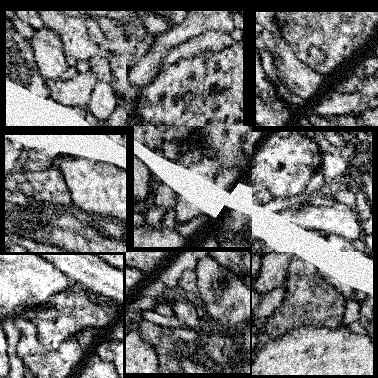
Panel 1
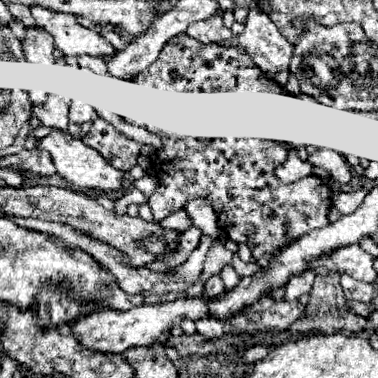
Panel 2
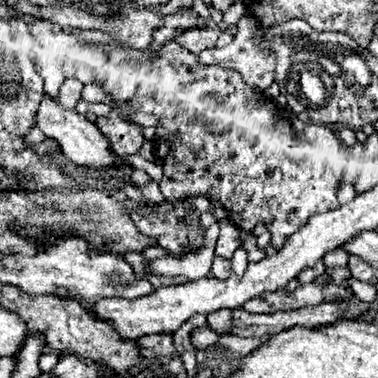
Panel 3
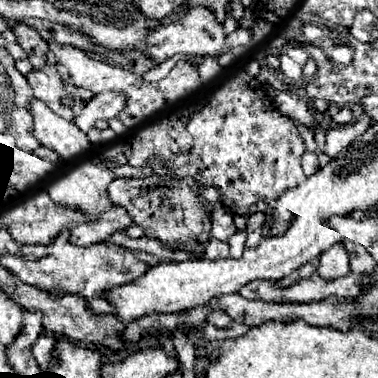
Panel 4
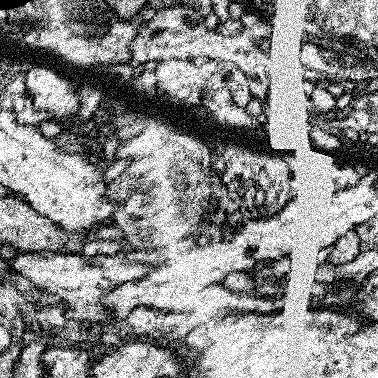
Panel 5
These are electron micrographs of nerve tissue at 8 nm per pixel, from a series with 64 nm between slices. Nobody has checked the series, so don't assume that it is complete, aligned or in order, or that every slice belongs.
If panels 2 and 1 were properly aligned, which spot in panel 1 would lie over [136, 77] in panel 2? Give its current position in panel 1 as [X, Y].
[136, 100]

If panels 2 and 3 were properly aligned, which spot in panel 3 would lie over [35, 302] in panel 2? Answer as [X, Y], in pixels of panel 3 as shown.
[45, 290]

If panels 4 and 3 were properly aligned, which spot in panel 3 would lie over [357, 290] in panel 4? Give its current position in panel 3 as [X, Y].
[357, 297]

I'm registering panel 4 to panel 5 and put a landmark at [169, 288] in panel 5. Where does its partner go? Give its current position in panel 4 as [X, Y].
[175, 284]

